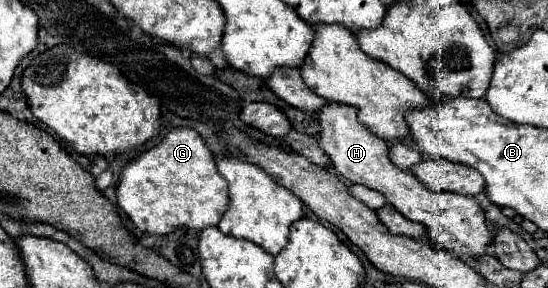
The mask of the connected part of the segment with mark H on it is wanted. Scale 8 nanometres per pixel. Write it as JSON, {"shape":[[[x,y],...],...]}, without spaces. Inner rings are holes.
{"shape":[[[328,103],[320,117],[318,117],[320,125],[322,125],[322,139],[320,139],[320,147],[330,155],[336,171],[346,177],[350,183],[360,183],[360,185],[366,185],[374,191],[380,191],[386,201],[390,205],[394,205],[406,219],[412,219],[416,223],[422,223],[426,227],[426,231],[430,233],[432,241],[444,251],[452,251],[456,253],[458,257],[482,257],[482,255],[488,255],[488,247],[492,243],[492,231],[488,229],[486,225],[486,217],[484,217],[484,209],[480,207],[480,203],[474,199],[474,197],[462,197],[458,193],[434,193],[434,191],[428,191],[414,175],[410,175],[410,171],[402,171],[400,167],[396,167],[390,159],[388,159],[388,145],[384,139],[380,139],[378,135],[374,135],[372,131],[368,131],[366,125],[362,125],[358,121],[358,113],[354,107],[350,105],[340,105],[340,103]]]}

